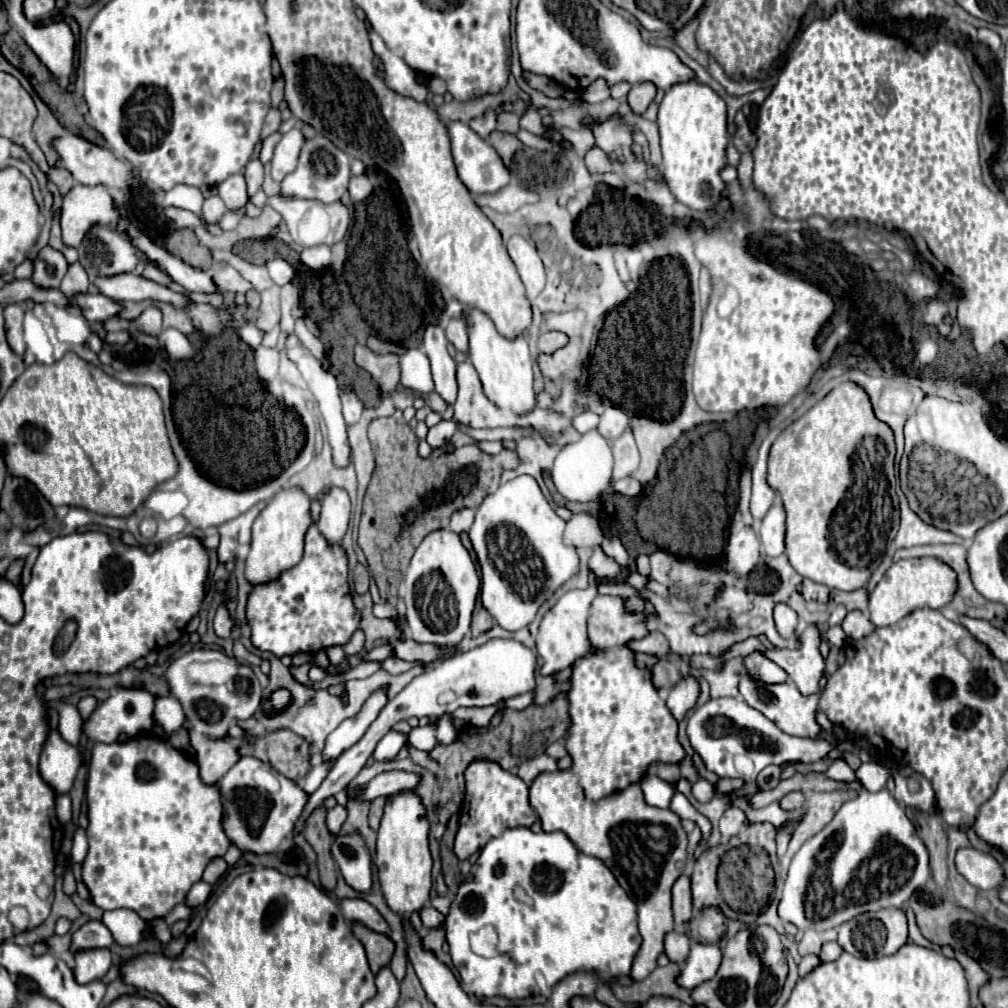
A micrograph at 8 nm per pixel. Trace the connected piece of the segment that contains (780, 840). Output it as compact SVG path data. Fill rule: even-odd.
M787 823L783 829L777 831L777 855L785 855L787 851L787 843L789 843L789 835L793 833L793 823Z

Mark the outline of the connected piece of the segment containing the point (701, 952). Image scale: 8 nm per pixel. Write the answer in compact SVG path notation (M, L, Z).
M693 943L677 983L683 985L685 989L693 989L703 981L709 981L717 973L719 963L721 963L721 949L717 945Z

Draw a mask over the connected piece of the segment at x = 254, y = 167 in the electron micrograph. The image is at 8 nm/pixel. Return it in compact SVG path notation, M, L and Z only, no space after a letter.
M259 157L251 159L245 165L245 181L247 181L249 195L253 195L257 189L261 189L261 183L263 183L263 163L259 161Z

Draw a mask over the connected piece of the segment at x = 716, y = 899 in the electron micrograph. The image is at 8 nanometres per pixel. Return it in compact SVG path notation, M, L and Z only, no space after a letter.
M709 847L695 859L695 867L693 867L693 873L691 873L693 907L695 909L717 907L717 909L723 911L723 915L727 919L733 919L735 911L731 911L727 907L727 903L723 901L721 893L717 891L717 883L715 883L721 855L723 855L721 847Z

